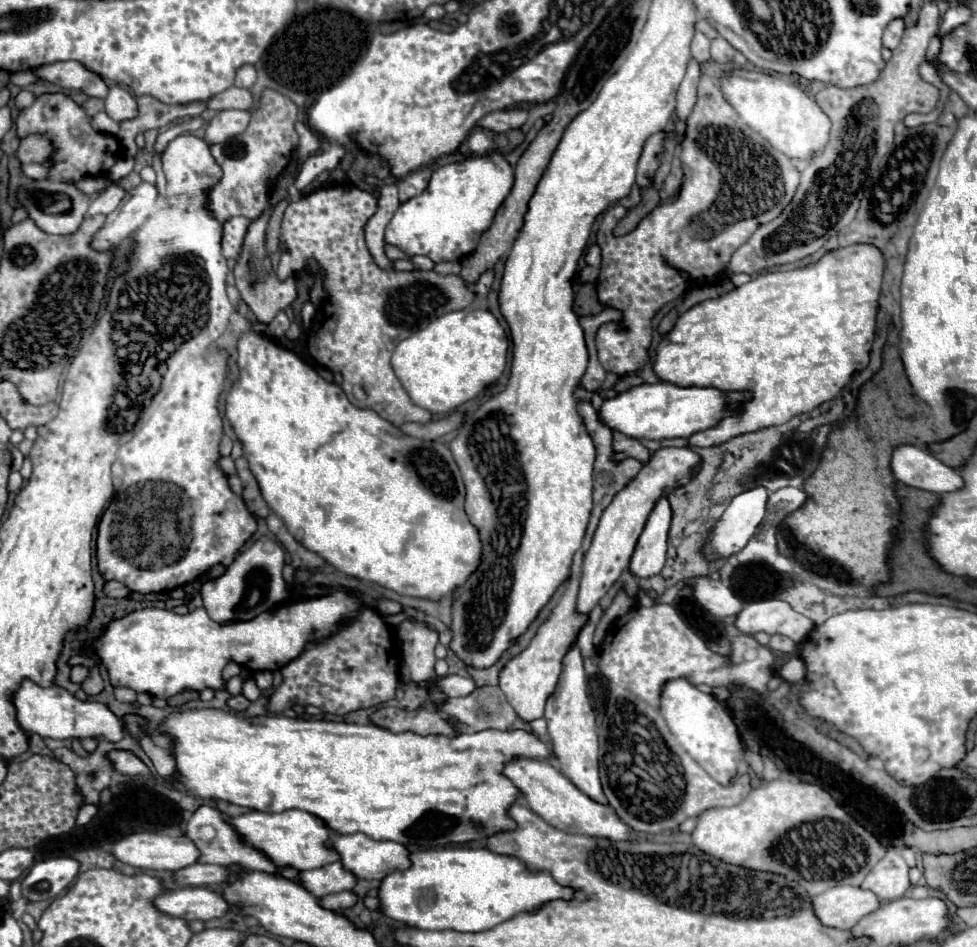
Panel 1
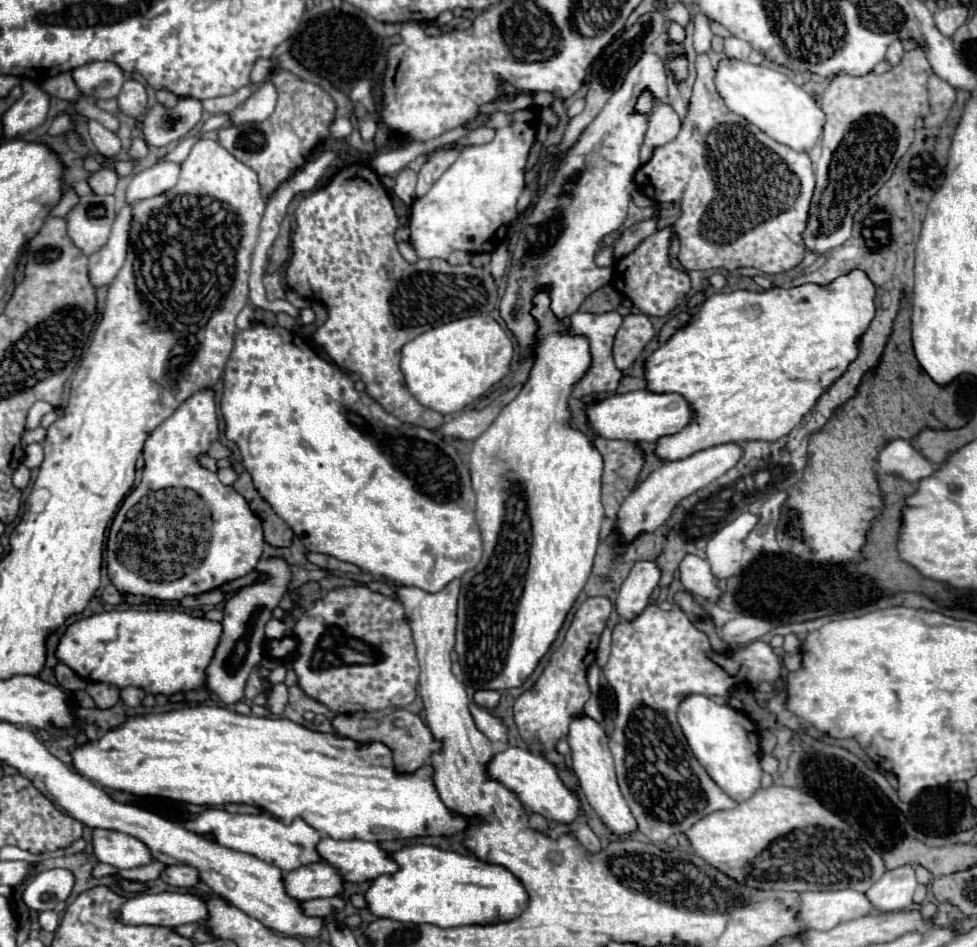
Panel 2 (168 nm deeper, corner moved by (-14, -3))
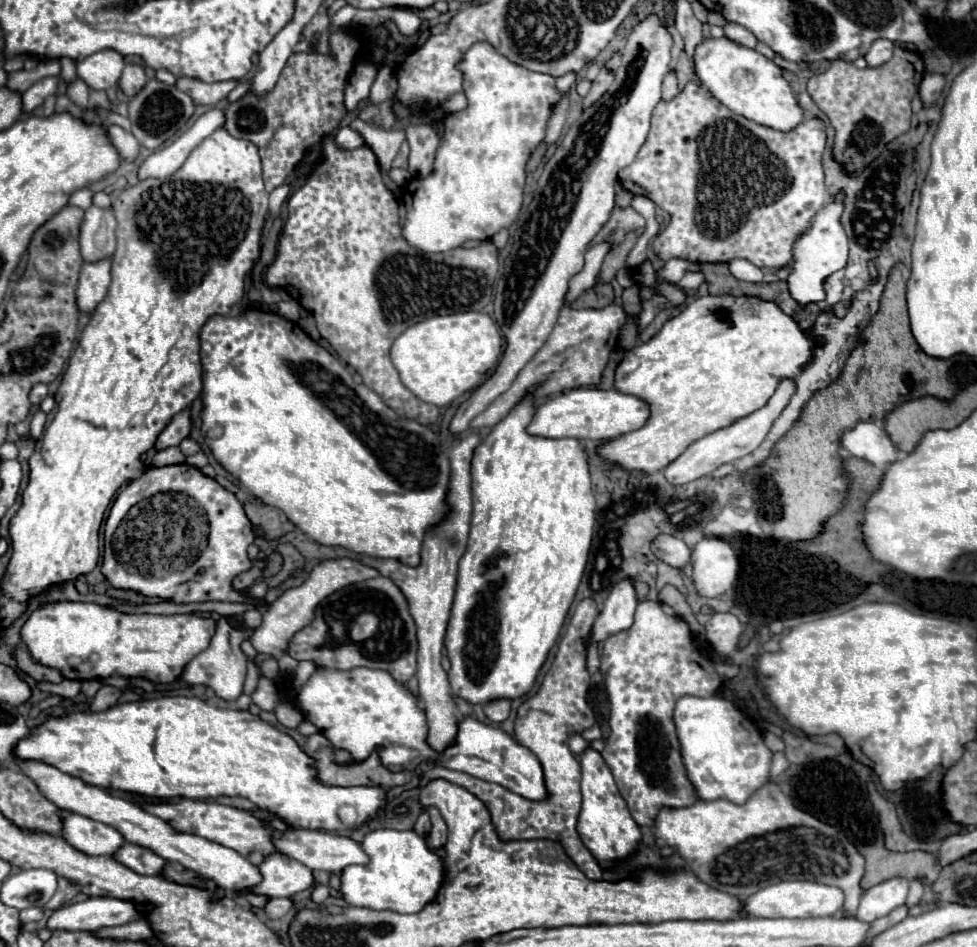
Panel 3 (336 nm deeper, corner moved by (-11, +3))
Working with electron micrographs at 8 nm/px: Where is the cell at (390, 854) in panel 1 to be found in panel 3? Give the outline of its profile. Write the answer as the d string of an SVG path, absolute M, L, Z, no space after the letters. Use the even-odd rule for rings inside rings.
M295 828L295 830L283 832L279 838L273 838L273 844L281 854L305 864L311 870L325 870L325 872L337 874L349 864L367 864L367 854L361 850L361 846L357 842L353 842L351 838L345 838L345 836L333 836L333 834L319 832L319 830Z

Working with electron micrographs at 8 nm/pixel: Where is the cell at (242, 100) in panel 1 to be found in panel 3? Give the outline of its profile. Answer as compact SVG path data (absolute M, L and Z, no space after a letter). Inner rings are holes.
M179 78L177 80L177 88L183 90L185 94L189 94L193 98L195 104L203 104L203 106L215 106L217 102L221 102L223 98L227 98L227 94L237 86L237 82L199 82L195 78Z

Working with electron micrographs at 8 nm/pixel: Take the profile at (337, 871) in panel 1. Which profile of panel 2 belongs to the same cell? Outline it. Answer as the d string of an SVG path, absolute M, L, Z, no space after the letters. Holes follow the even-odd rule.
M316 862L284 874L286 892L296 900L314 900L340 896L344 892L344 880L330 868L330 864Z

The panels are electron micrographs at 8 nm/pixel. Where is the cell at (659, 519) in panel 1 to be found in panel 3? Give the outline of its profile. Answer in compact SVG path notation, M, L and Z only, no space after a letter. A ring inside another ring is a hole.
M625 578L623 582L615 584L611 594L607 596L603 610L595 618L595 624L593 624L593 630L589 636L589 644L603 642L611 634L631 628L635 608L637 608L637 594L633 588L633 580Z

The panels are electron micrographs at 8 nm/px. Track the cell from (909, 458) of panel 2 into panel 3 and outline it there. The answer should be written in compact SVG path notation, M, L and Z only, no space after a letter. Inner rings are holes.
M881 420L857 422L853 428L845 430L841 434L841 450L879 468L899 460L899 452L891 444Z

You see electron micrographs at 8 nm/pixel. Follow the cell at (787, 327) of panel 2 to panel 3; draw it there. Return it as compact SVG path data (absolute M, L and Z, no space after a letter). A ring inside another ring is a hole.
M701 296L679 316L665 322L649 342L635 346L619 362L615 372L615 390L647 402L649 418L643 428L603 442L597 446L597 452L611 466L619 466L627 472L659 472L679 458L695 440L765 406L783 378L795 378L801 372L811 358L811 350L813 340L803 334L799 324L791 316L783 314L773 302L749 296Z

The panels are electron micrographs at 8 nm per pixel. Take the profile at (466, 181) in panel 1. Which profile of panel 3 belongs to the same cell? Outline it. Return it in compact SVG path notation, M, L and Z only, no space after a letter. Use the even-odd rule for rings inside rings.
M477 42L471 46L459 60L457 70L463 72L467 108L445 116L441 144L431 174L425 178L413 178L405 184L403 202L407 218L403 236L411 246L423 252L447 252L467 240L489 240L493 234L515 222L523 204L527 160L543 142L553 106L563 96L563 92L555 86L553 76L515 66L515 62L499 54L489 42Z

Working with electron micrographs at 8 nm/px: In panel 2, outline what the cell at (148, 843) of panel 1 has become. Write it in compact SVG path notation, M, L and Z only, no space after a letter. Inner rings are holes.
M94 830L92 846L100 862L112 864L116 868L140 868L154 862L154 858L150 856L150 848L146 848L142 840L126 836L122 832Z

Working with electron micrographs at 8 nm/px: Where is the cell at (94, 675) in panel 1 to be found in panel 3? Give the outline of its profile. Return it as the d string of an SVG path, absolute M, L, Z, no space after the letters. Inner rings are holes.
M103 686L103 688L95 694L95 700L93 700L93 704L91 704L91 710L93 710L93 712L101 712L101 710L111 708L113 704L117 704L117 700L119 700L121 694L123 694L123 690L119 690L119 688Z

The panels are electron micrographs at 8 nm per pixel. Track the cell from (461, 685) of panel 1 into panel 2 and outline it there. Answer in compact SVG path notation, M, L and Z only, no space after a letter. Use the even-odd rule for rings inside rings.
M476 690L474 692L474 702L484 706L484 708L494 708L500 700L500 692L498 690Z

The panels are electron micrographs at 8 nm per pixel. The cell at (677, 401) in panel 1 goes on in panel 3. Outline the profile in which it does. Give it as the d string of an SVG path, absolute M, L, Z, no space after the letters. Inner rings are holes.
M575 388L537 406L531 424L527 426L527 432L531 436L543 436L543 438L605 440L641 428L647 418L649 418L647 404L635 396L627 396L617 390Z

